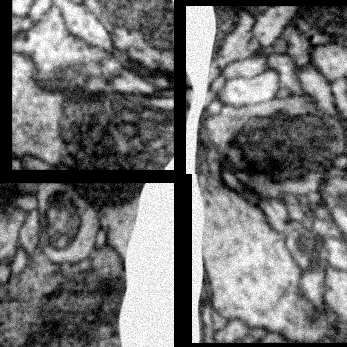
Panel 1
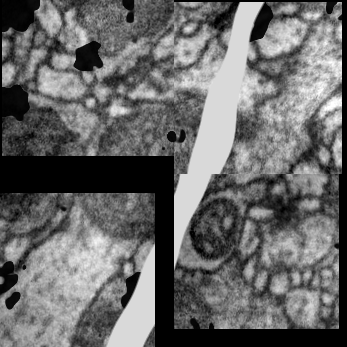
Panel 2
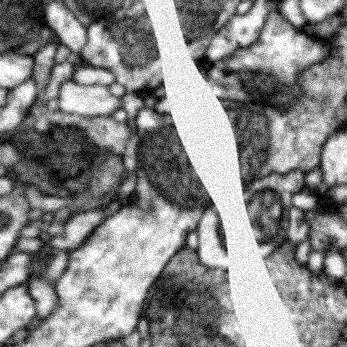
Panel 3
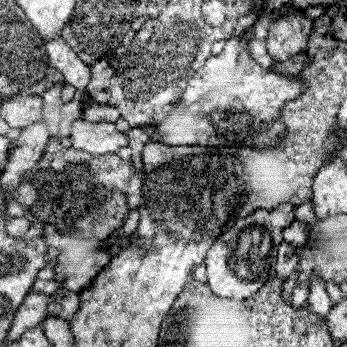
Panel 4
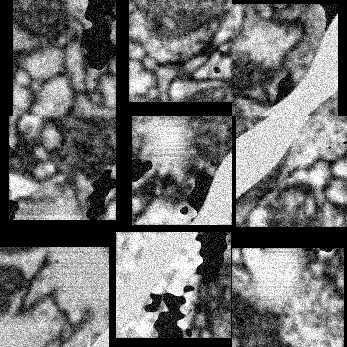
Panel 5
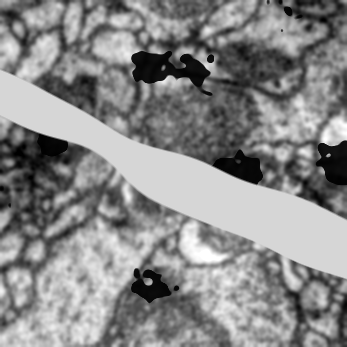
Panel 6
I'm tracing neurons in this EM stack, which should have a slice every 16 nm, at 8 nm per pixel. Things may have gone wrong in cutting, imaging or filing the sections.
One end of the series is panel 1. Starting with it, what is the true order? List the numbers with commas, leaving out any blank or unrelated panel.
1, 2, 3, 4, 5, 6

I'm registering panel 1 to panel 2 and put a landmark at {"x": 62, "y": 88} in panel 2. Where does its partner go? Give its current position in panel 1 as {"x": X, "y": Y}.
{"x": 243, "y": 95}

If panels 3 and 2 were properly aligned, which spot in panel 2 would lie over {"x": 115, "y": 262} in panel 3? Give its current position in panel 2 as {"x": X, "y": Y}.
{"x": 46, "y": 287}

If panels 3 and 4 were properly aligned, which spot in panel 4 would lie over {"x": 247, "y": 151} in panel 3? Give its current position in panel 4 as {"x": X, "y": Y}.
{"x": 222, "y": 194}

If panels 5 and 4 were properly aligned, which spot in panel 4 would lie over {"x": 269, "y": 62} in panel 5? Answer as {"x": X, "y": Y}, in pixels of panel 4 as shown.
{"x": 268, "y": 112}

